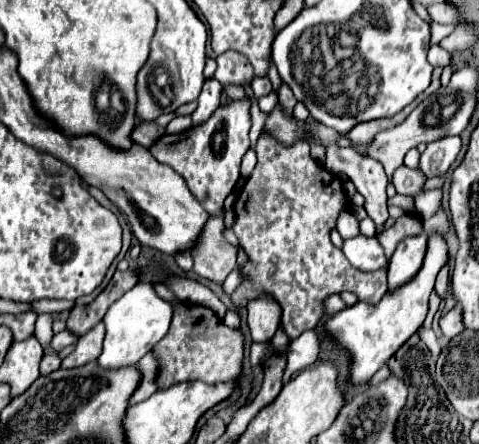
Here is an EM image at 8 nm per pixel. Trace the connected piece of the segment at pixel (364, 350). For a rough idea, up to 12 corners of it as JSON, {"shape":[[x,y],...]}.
{"shape":[[433,233],[411,283],[359,301],[325,331],[353,357],[351,383],[373,373],[423,325],[447,241]]}

